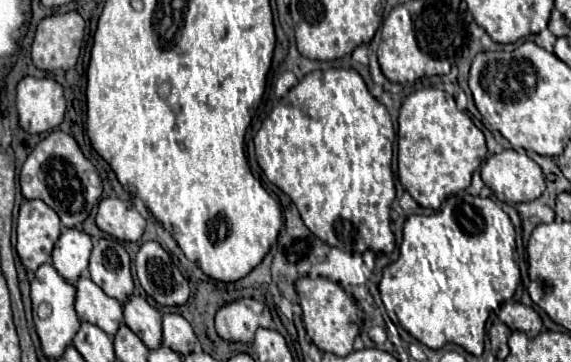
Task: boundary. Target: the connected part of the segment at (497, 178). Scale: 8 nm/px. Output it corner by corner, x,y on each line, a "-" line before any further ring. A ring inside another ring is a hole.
513,149
491,155
481,165
481,179
493,189
495,197
505,203
533,201
545,191
541,167
531,157

